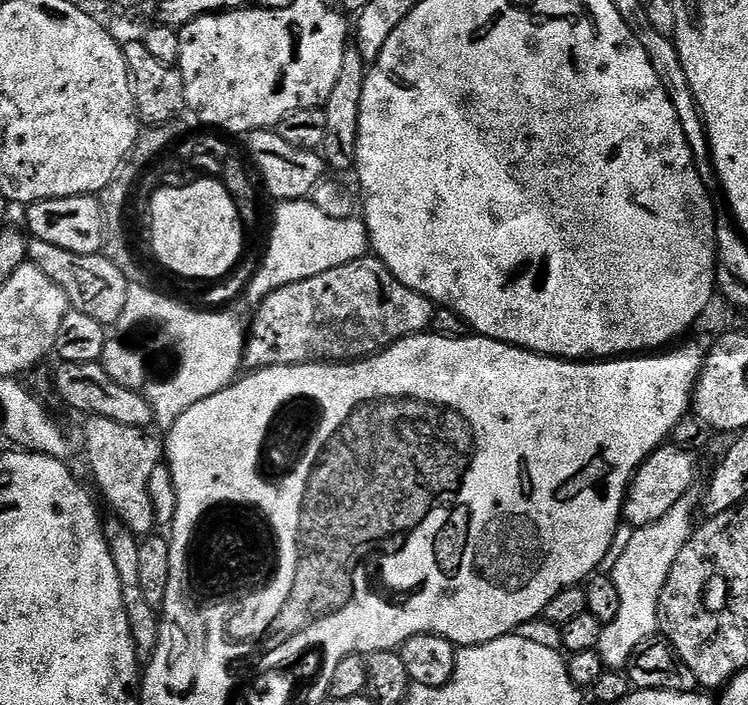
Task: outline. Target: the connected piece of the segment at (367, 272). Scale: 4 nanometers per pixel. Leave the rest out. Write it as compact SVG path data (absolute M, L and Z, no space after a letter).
M369 254L358 258L354 262L346 262L346 266L338 266L334 270L326 270L326 274L318 274L314 278L306 278L302 282L294 282L290 286L282 286L278 290L274 290L274 294L270 294L264 299L261 304L255 305L254 311L256 312L252 316L252 324L250 320L250 327L246 332L246 343L244 346L244 364L247 365L249 369L259 370L261 368L273 368L274 366L294 366L295 364L343 364L345 362L355 362L358 360L363 360L367 357L374 356L378 352L384 351L385 348L390 347L392 344L398 343L400 340L404 340L408 336L418 336L424 333L427 333L432 327L432 315L434 311L434 305L431 300L427 300L422 294L418 294L414 290L410 290L410 286L402 286L402 282L398 282L398 278L394 278L394 274L386 267L385 264L380 261L379 256L375 254Z

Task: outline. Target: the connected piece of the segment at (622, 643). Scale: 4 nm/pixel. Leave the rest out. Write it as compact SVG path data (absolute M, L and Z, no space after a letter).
M689 494L676 503L674 510L666 514L666 518L658 518L645 528L635 529L631 533L632 537L624 544L624 549L620 552L620 557L616 560L616 565L610 569L610 575L614 586L618 586L618 615L615 616L614 622L603 625L600 629L600 642L598 651L604 660L604 667L608 670L627 669L631 659L636 655L637 648L644 647L653 639L652 635L657 635L660 626L660 595L666 586L666 578L670 578L670 570L674 566L674 558L682 554L682 546L691 538L694 531L692 524L692 515L698 512L698 500L695 495Z

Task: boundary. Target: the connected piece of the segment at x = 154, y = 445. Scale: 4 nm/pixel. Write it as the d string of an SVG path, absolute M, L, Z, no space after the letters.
M89 416L84 424L84 452L92 471L95 491L104 495L112 507L111 515L121 520L137 538L143 538L157 527L154 506L150 502L150 473L162 462L162 444L151 436L151 431L122 426L114 418Z

